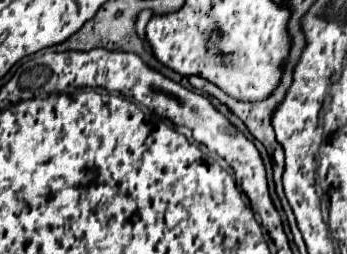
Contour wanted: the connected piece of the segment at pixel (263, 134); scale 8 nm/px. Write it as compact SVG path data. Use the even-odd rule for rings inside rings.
M189 76L189 84L193 86L193 88L199 88L199 90L205 90L207 94L211 94L211 96L215 96L221 104L225 104L235 116L239 116L241 120L243 120L243 124L249 128L249 132L267 148L267 152L269 152L269 156L271 156L271 160L273 160L273 178L275 178L275 188L277 188L277 194L279 194L279 198L281 198L281 204L283 204L283 210L285 210L285 214L287 214L287 220L295 220L295 216L293 216L293 212L291 212L291 206L289 206L289 202L287 202L287 198L285 198L285 194L283 194L283 182L281 182L281 176L283 176L283 168L285 168L285 156L283 156L283 148L277 144L277 140L275 140L275 132L273 132L273 128L271 128L271 112L275 112L275 108L277 108L277 104L279 102L283 102L283 96L287 94L285 92L285 88L281 86L279 90L275 90L267 100L263 100L263 102L239 102L239 100L233 100L233 98L229 98L225 92L221 92L219 88L213 88L213 84L211 82L207 82L205 78L199 78L199 76Z

